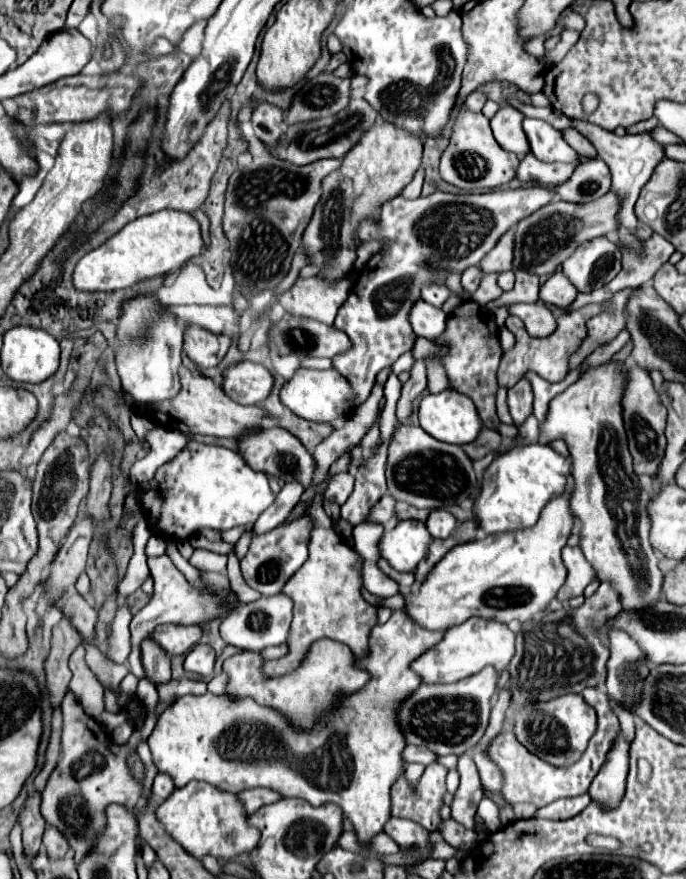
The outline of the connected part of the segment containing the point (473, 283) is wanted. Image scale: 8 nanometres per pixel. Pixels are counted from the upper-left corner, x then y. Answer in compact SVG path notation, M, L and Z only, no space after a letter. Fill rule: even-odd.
M478 265L466 269L466 271L462 273L462 287L464 287L468 293L474 293L474 291L478 289L482 277L484 277L484 273L482 273L482 269L480 269Z

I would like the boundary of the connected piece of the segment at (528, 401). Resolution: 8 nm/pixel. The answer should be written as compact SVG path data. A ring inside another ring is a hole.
M520 379L512 389L508 389L508 407L516 425L520 425L532 413L532 387L528 379Z

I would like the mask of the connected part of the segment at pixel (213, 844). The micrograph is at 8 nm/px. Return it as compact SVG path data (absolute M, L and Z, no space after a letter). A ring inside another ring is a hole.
M192 781L186 787L174 789L174 793L156 809L156 817L166 833L196 859L212 855L220 861L232 861L236 855L252 851L260 841L260 831L248 823L248 813L238 795L220 791L202 781Z

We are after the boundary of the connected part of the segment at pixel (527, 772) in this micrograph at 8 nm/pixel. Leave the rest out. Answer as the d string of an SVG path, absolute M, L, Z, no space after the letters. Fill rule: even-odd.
M590 687L590 689L584 689L582 691L582 697L586 699L588 705L594 707L594 711L598 713L598 729L594 733L594 737L590 739L588 743L588 749L582 753L582 757L570 765L570 767L554 767L554 765L548 765L546 761L538 759L536 755L532 755L516 737L514 733L500 733L496 735L486 753L490 757L492 763L496 763L502 771L502 795L504 799L510 803L510 805L516 805L516 803L534 803L536 807L544 807L556 799L562 799L562 797L576 797L576 795L584 795L592 783L592 779L600 773L600 769L604 767L606 763L606 757L608 753L612 751L614 747L614 741L618 737L618 731L620 731L620 723L618 723L618 717L610 705L610 699L608 695L604 693L604 689L596 689L596 687Z

